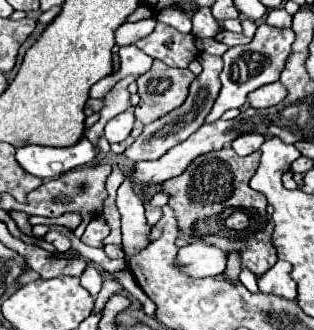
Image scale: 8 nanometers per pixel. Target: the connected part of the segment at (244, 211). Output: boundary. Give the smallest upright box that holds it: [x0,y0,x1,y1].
[163,147,277,277]

